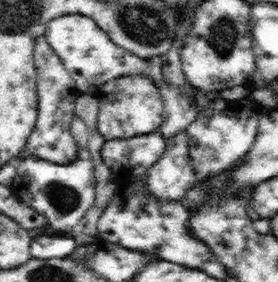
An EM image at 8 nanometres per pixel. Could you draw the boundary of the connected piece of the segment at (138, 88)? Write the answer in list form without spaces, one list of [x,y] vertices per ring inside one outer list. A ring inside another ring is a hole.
[[[142,74],[107,81],[95,96],[98,98],[97,130],[104,139],[119,140],[158,132],[163,122],[165,106],[154,80]]]

